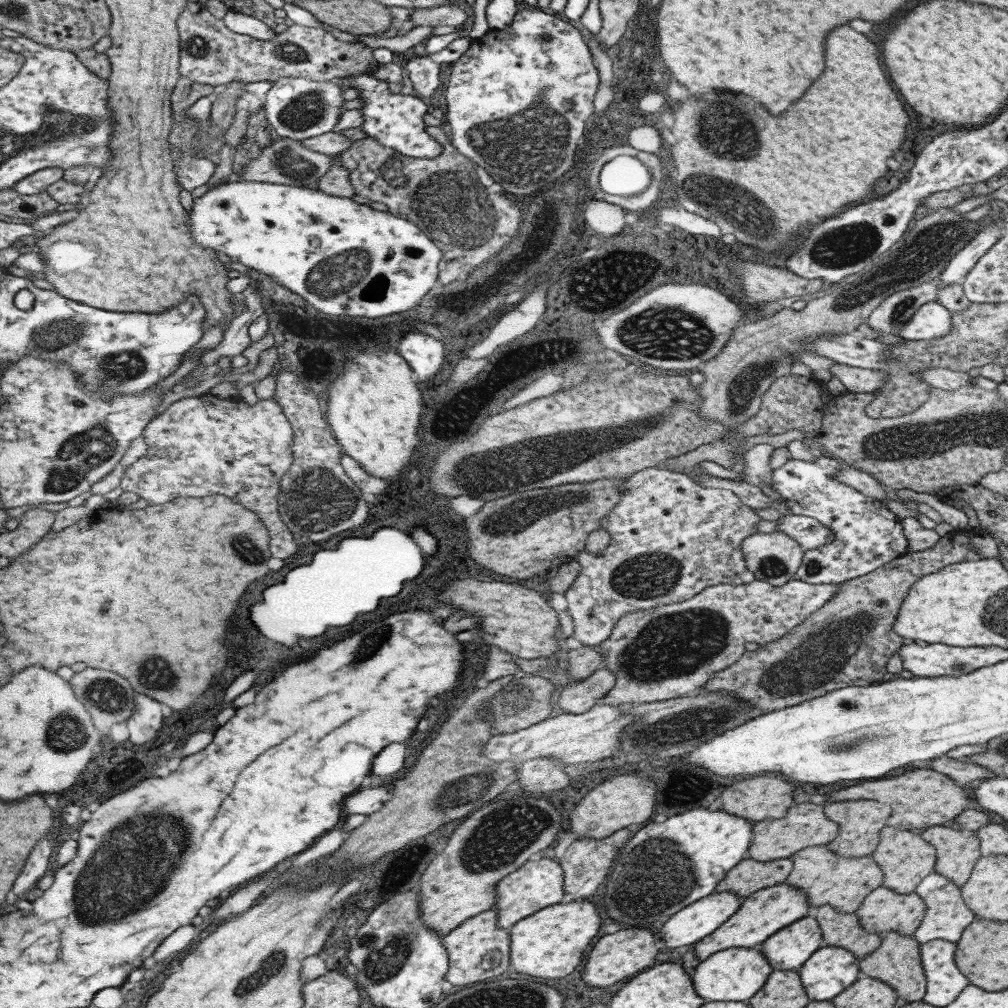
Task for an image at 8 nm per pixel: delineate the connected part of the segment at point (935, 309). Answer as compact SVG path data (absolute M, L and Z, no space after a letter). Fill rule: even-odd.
M937 299L929 300L903 323L898 330L898 335L905 341L929 340L942 337L950 331L950 314Z

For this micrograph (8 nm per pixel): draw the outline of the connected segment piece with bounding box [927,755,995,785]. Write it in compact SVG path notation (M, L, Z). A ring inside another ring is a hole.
M945 755L929 760L927 769L939 771L961 785L971 785L980 780L995 777L995 774L992 774L987 768L967 763L965 760L949 758Z

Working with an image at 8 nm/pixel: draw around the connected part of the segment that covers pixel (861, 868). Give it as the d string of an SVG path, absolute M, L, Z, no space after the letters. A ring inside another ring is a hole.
M827 844L809 846L795 852L791 857L792 869L784 882L800 888L808 897L808 906L812 911L828 904L833 910L851 914L858 909L860 902L873 890L881 886L882 872L871 856L845 858L833 855Z

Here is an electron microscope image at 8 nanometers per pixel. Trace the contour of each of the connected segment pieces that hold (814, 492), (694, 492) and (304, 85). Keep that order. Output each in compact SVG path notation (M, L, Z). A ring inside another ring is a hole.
M818 454L813 462L789 459L779 468L770 472L770 488L779 494L782 505L788 509L791 515L814 518L819 524L828 526L832 532L832 539L823 546L804 550L799 568L795 571L794 579L796 580L813 585L833 584L839 586L851 578L864 576L887 565L887 562L906 552L907 541L903 536L899 518L891 514L880 500L863 496L858 490L840 483L834 476L838 474L841 466L842 464L837 463L835 459Z
M658 466L649 467L641 472L635 473L628 478L622 488L624 488L624 491L622 492L620 503L602 520L602 528L611 536L610 545L595 554L586 549L580 550L576 554L575 560L581 563L583 570L581 570L579 580L573 584L570 590L567 590L567 593L564 594L568 600L567 611L573 618L574 631L571 636L572 638L575 638L576 641L580 641L583 646L601 646L602 643L607 641L614 633L615 625L618 624L625 614L638 613L641 610L655 609L655 606L665 606L667 604L685 602L689 600L689 598L693 598L695 594L702 593L703 589L707 589L711 586L743 585L755 581L755 579L753 579L753 574L750 574L750 572L747 571L747 567L745 567L743 555L740 551L740 544L746 536L757 533L758 530L756 530L756 526L763 521L755 515L753 509L743 505L731 491L727 489L701 487L683 473L668 471L665 468Z
M285 77L274 83L269 93L264 94L264 112L267 122L277 134L294 141L302 141L311 137L332 132L339 117L343 114L343 92L345 88L330 82L315 82L311 78Z

